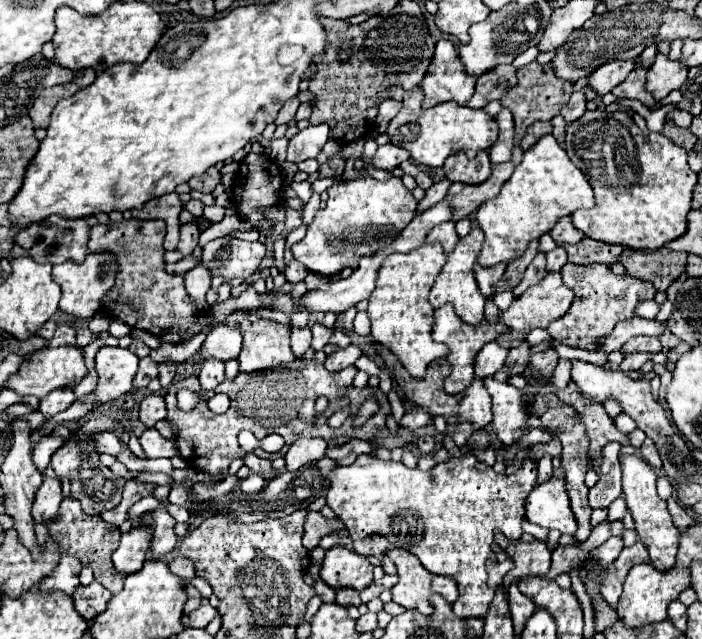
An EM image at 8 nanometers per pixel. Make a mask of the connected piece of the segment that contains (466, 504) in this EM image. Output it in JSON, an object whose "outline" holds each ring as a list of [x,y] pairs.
{"outline":[[[360,454],[354,464],[350,466],[336,466],[330,474],[330,490],[326,494],[326,504],[336,512],[336,516],[346,524],[346,530],[348,534],[354,538],[366,538],[370,534],[380,534],[384,538],[388,538],[396,548],[404,548],[408,552],[412,552],[414,556],[418,556],[418,560],[422,562],[422,566],[428,570],[428,572],[434,572],[434,574],[442,574],[442,576],[452,576],[456,582],[458,582],[458,600],[452,604],[454,608],[454,614],[458,618],[470,618],[470,616],[484,616],[488,612],[488,604],[492,602],[494,598],[494,590],[488,586],[488,572],[486,572],[486,560],[488,560],[488,554],[490,554],[490,546],[494,542],[494,530],[500,530],[504,536],[508,538],[514,538],[518,540],[522,536],[522,528],[520,528],[520,522],[522,522],[522,516],[524,516],[524,500],[526,496],[532,492],[534,484],[536,484],[536,464],[534,460],[525,458],[521,467],[516,474],[508,476],[508,474],[496,474],[492,466],[480,462],[476,456],[462,456],[462,458],[450,458],[448,462],[438,462],[434,468],[430,470],[418,470],[418,468],[408,468],[404,466],[402,462],[394,462],[394,460],[380,460],[376,456],[370,456],[370,454]]]}

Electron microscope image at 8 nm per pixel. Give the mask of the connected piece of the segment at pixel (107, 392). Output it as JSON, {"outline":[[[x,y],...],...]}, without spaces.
{"outline":[[[102,346],[96,354],[96,372],[100,378],[94,390],[96,406],[102,402],[116,400],[122,394],[130,392],[136,370],[138,356],[130,348]]]}

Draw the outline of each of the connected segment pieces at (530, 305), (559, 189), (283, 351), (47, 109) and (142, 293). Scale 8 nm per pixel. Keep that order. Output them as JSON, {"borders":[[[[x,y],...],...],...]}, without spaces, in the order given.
{"borders":[[[[546,272],[544,280],[540,280],[536,286],[528,288],[522,296],[514,298],[512,304],[510,304],[510,308],[504,310],[504,312],[498,316],[498,322],[504,322],[504,324],[508,326],[508,332],[506,332],[506,334],[498,334],[496,342],[498,342],[500,346],[504,346],[504,348],[520,346],[520,344],[526,340],[526,334],[528,334],[532,328],[546,328],[548,322],[564,316],[564,312],[568,312],[572,300],[574,300],[574,292],[562,284],[560,272]]],[[[552,134],[542,136],[534,146],[524,152],[522,162],[514,168],[514,174],[500,188],[500,194],[480,204],[476,220],[484,232],[482,250],[478,252],[480,266],[494,266],[510,262],[532,238],[540,238],[550,232],[558,218],[570,216],[578,208],[592,208],[594,194],[584,174],[572,164],[566,150],[556,142]]],[[[230,314],[226,318],[226,324],[238,322],[242,324],[244,334],[244,366],[240,366],[240,372],[274,368],[296,358],[290,350],[290,326],[256,316],[244,318],[238,314]]],[[[86,68],[86,70],[82,70],[82,76],[76,76],[74,80],[70,80],[66,84],[42,90],[28,112],[30,118],[34,120],[34,128],[46,128],[50,124],[50,114],[52,114],[54,106],[58,104],[58,100],[76,94],[84,86],[90,86],[94,82],[94,78],[96,78],[96,72],[92,68]]],[[[120,220],[108,224],[96,224],[90,230],[88,248],[92,252],[110,250],[118,256],[120,268],[108,300],[104,300],[104,310],[112,312],[114,318],[122,320],[130,328],[146,330],[158,336],[162,342],[184,342],[192,334],[200,332],[206,324],[206,316],[198,314],[194,304],[188,300],[183,275],[168,274],[164,270],[164,220]]]]}

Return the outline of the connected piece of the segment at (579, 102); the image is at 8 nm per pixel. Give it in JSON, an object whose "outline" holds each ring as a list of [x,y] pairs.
{"outline":[[[578,90],[578,92],[572,94],[570,102],[564,106],[564,112],[560,112],[560,114],[564,116],[566,122],[574,122],[574,120],[578,120],[578,118],[586,112],[586,102],[588,102],[588,100],[586,100],[584,92]]]}

